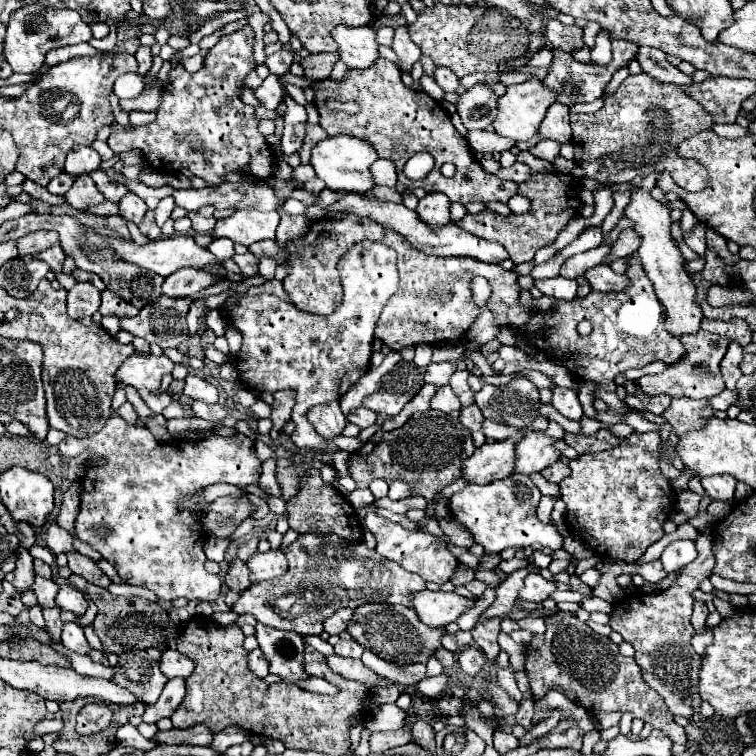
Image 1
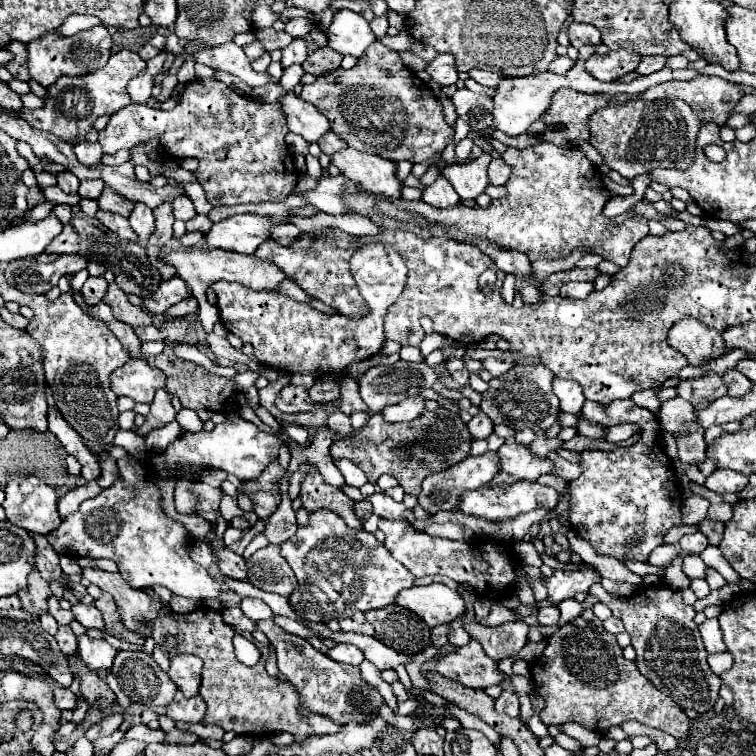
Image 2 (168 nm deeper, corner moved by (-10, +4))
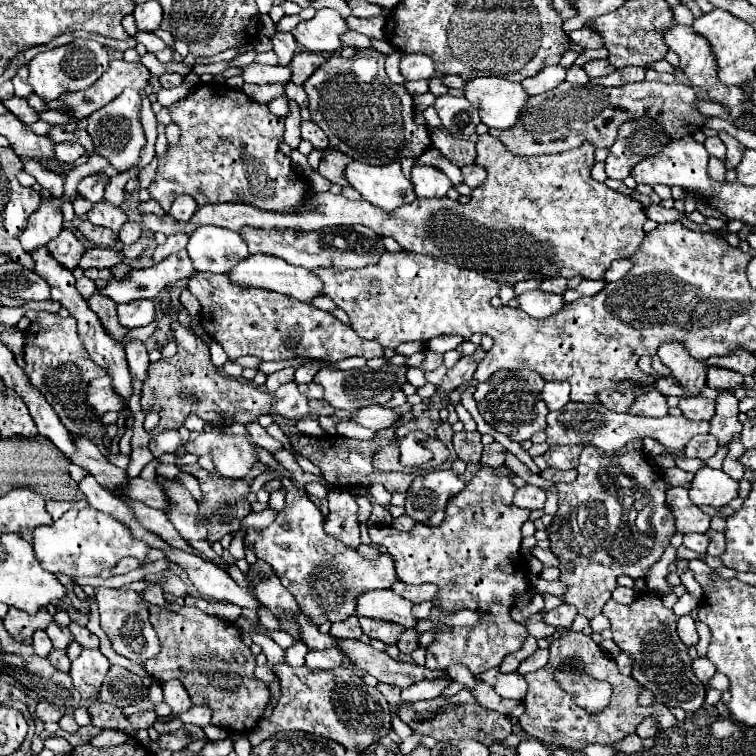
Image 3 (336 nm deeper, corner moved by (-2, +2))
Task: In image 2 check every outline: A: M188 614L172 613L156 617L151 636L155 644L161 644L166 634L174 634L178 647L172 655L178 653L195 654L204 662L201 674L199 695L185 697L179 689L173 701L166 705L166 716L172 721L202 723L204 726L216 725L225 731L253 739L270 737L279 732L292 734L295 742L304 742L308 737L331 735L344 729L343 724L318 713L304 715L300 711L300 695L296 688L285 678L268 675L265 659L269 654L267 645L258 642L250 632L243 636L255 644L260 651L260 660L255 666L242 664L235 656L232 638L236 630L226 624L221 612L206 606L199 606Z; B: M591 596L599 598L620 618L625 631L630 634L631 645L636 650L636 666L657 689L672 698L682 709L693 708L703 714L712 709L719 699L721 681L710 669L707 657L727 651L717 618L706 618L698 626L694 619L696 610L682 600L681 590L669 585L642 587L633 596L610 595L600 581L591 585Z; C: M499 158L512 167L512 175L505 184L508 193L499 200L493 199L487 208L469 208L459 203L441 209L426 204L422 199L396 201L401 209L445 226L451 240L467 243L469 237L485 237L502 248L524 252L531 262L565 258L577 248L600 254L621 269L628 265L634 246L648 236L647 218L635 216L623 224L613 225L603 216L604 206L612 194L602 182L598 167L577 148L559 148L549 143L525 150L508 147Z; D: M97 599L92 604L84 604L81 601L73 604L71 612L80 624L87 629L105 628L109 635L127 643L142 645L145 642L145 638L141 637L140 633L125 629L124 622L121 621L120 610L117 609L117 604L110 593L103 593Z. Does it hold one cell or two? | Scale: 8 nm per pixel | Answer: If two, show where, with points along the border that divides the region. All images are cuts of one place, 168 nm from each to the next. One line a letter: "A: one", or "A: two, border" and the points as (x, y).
A: two, border (198, 695), (206, 707), (201, 721)
B: two, border (699, 626), (698, 631), (708, 655)
C: one
D: two, border (95, 602), (95, 607), (101, 614), (105, 627)

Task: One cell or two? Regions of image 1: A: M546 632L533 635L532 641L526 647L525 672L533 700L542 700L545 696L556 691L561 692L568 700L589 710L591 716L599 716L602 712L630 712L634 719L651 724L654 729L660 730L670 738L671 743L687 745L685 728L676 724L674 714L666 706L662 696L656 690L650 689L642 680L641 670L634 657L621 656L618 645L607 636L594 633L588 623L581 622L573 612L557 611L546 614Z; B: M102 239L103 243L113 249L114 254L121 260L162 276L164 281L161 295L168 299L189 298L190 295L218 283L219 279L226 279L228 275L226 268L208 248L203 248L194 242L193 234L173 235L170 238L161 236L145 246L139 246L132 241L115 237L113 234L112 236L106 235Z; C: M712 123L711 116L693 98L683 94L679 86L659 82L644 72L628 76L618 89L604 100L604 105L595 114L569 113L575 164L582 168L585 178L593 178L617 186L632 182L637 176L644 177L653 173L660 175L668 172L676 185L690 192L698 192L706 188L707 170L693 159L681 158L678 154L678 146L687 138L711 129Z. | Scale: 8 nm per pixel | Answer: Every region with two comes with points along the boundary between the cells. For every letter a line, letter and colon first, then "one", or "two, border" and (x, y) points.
A: one
B: two, border (164, 278), (181, 268), (201, 269), (219, 278)
C: one

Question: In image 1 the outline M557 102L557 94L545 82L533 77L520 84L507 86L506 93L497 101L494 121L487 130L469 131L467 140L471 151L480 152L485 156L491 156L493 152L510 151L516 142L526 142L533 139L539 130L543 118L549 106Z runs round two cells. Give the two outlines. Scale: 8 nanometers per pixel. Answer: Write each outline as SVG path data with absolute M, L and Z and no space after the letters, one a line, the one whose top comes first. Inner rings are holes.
M533 77L520 84L507 86L506 93L497 101L493 127L494 133L504 138L510 138L515 142L526 142L533 139L536 131L539 130L543 118L549 106L557 102L557 94L545 82Z
M489 127L487 130L469 131L465 140L471 151L480 152L485 156L491 156L493 152L510 151L513 146L516 146L515 140L499 136L494 133L493 127Z

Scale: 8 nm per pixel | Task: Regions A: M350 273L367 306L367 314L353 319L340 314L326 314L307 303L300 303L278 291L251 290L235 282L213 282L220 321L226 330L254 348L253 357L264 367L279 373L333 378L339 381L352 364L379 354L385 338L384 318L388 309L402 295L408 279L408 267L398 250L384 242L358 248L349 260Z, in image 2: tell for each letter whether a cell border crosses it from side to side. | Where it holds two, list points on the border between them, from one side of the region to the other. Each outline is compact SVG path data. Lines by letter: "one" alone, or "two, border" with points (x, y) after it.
A: one

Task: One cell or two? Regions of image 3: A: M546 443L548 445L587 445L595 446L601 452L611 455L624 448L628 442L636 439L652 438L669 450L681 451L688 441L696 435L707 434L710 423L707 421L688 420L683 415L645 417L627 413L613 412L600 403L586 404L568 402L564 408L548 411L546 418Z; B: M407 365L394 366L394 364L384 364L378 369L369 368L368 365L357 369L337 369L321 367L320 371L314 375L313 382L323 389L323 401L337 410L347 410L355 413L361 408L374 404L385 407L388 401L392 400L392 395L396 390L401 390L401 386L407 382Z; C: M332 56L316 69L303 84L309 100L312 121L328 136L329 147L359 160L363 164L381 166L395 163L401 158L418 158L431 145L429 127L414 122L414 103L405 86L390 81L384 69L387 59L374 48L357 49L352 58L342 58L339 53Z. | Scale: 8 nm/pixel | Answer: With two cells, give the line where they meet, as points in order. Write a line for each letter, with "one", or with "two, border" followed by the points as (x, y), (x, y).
A: one
B: one
C: one

